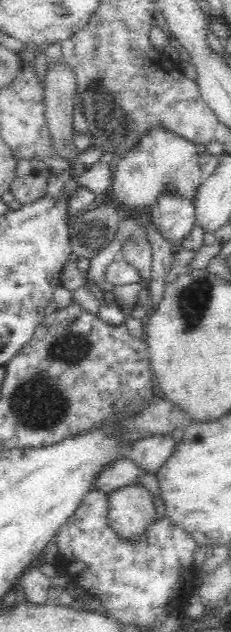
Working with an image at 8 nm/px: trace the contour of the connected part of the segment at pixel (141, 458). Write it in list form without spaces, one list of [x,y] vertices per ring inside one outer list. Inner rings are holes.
[[[170,433],[143,437],[130,446],[127,458],[146,473],[155,474],[164,461],[172,455],[176,443]]]

